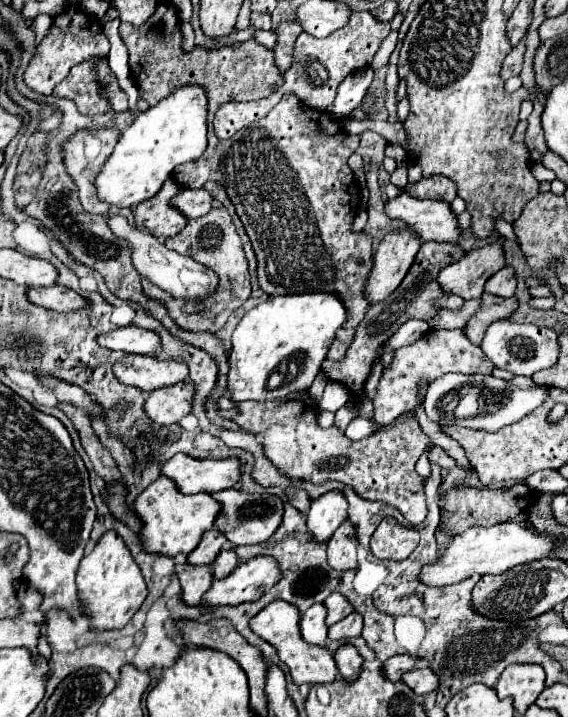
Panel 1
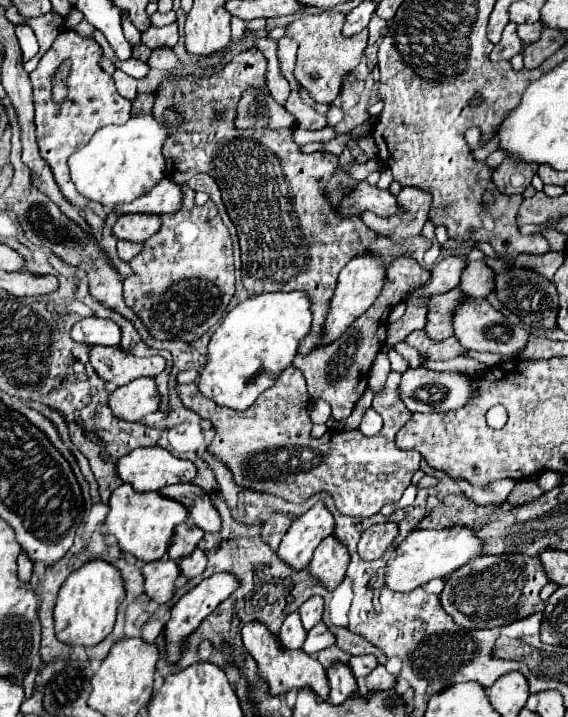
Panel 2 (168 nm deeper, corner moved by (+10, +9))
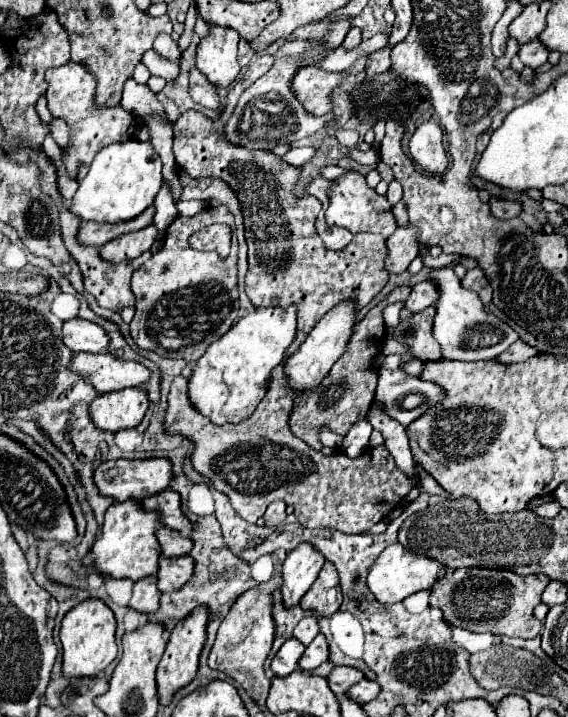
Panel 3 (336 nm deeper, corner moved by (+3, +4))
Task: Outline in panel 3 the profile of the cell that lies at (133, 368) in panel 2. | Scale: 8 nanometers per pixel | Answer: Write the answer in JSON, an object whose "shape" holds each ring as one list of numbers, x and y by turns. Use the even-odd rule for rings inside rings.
{"shape":[[76,353,68,369,84,377,98,393,136,387,150,379,150,371,142,363,122,361,110,353]]}

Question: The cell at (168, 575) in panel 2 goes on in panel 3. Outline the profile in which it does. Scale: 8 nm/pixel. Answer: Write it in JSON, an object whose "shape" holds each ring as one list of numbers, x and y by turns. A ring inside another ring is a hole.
{"shape":[[156,575,144,577,144,581,134,583,134,595,128,603,128,609,140,613,154,613,160,607,160,591,156,587]]}

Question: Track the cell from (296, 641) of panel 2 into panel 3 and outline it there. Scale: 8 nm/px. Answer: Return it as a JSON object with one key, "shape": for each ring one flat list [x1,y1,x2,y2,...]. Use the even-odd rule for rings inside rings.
{"shape":[[294,637,288,639,272,659,272,665,270,665,272,673,278,677,286,677,298,667,298,659,302,657,302,653,304,653,304,645]]}

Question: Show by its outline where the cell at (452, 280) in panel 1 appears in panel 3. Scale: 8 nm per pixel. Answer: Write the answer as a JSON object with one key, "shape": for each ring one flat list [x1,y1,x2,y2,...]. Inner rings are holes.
{"shape":[[422,281,412,289,412,293,410,293,408,301,406,301,406,309,410,309,412,313,424,311,426,307,434,305,436,301,438,301,436,285,432,281]]}

